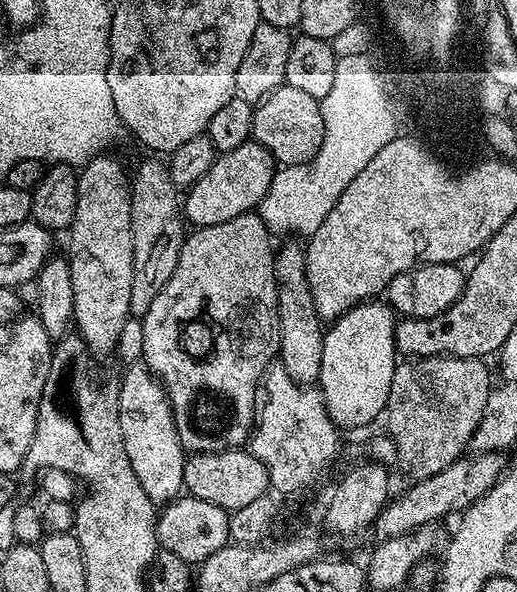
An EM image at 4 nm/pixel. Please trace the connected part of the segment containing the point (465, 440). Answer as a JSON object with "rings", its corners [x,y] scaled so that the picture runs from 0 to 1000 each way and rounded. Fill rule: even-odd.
{"rings":[[[820,601],[779,606],[764,620],[743,723],[770,752],[768,782],[795,804],[795,813],[851,801],[896,775],[913,733],[928,720],[952,654],[940,615],[932,605]]]}

